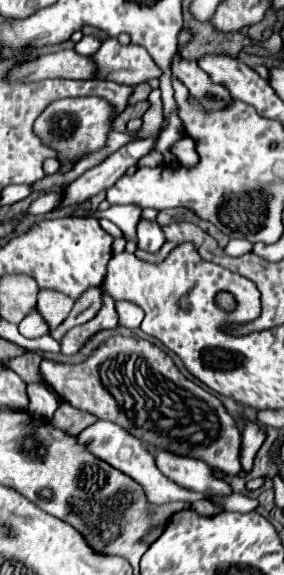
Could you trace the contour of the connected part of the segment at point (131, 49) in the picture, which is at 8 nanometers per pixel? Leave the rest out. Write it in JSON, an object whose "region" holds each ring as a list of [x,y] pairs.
{"region":[[[108,38],[94,54],[94,60],[98,64],[98,74],[102,76],[102,80],[112,80],[118,84],[138,86],[162,76],[162,70],[158,68],[158,64],[154,64],[150,54],[142,46],[122,46],[118,38]]]}

